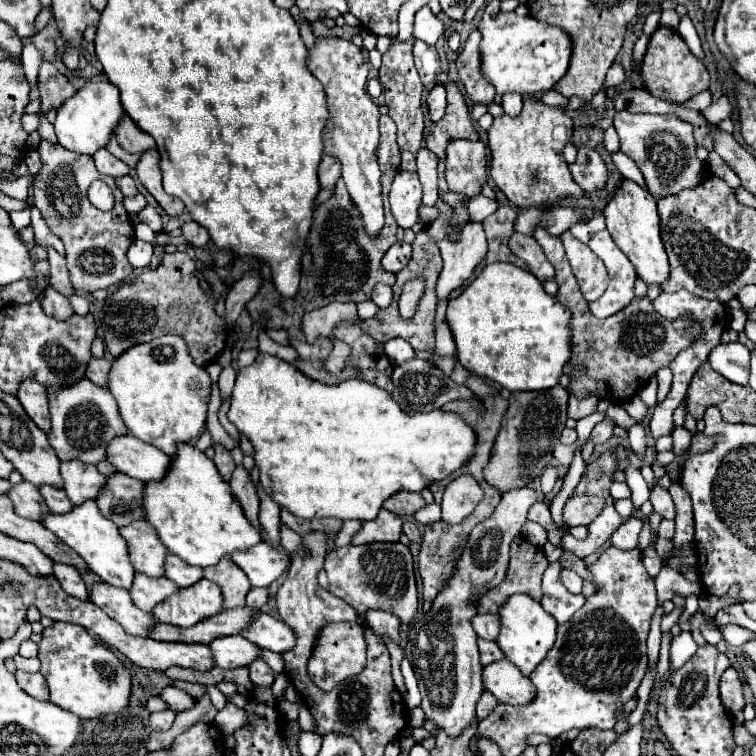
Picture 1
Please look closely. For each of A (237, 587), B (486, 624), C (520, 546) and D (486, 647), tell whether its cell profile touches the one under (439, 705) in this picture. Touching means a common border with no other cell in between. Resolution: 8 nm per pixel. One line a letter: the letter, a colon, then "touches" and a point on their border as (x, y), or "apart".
A: apart
B: touches (472, 626)
C: touches (505, 575)
D: touches (479, 653)

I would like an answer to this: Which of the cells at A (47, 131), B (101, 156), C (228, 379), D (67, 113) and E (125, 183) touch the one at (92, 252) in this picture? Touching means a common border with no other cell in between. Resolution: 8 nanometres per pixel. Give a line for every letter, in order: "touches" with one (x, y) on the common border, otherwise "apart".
A: touches (50, 142)
B: touches (101, 172)
C: apart
D: touches (75, 152)
E: touches (119, 188)

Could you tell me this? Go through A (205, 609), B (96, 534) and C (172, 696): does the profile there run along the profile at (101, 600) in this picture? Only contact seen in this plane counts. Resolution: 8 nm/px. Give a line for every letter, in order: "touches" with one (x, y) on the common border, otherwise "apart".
A: touches (154, 616)
B: touches (114, 586)
C: apart

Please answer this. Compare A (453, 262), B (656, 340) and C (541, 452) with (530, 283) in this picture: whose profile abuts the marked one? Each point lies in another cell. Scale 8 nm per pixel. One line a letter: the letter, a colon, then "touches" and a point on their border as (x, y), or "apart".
A: touches (446, 309)
B: touches (570, 327)
C: touches (535, 390)

